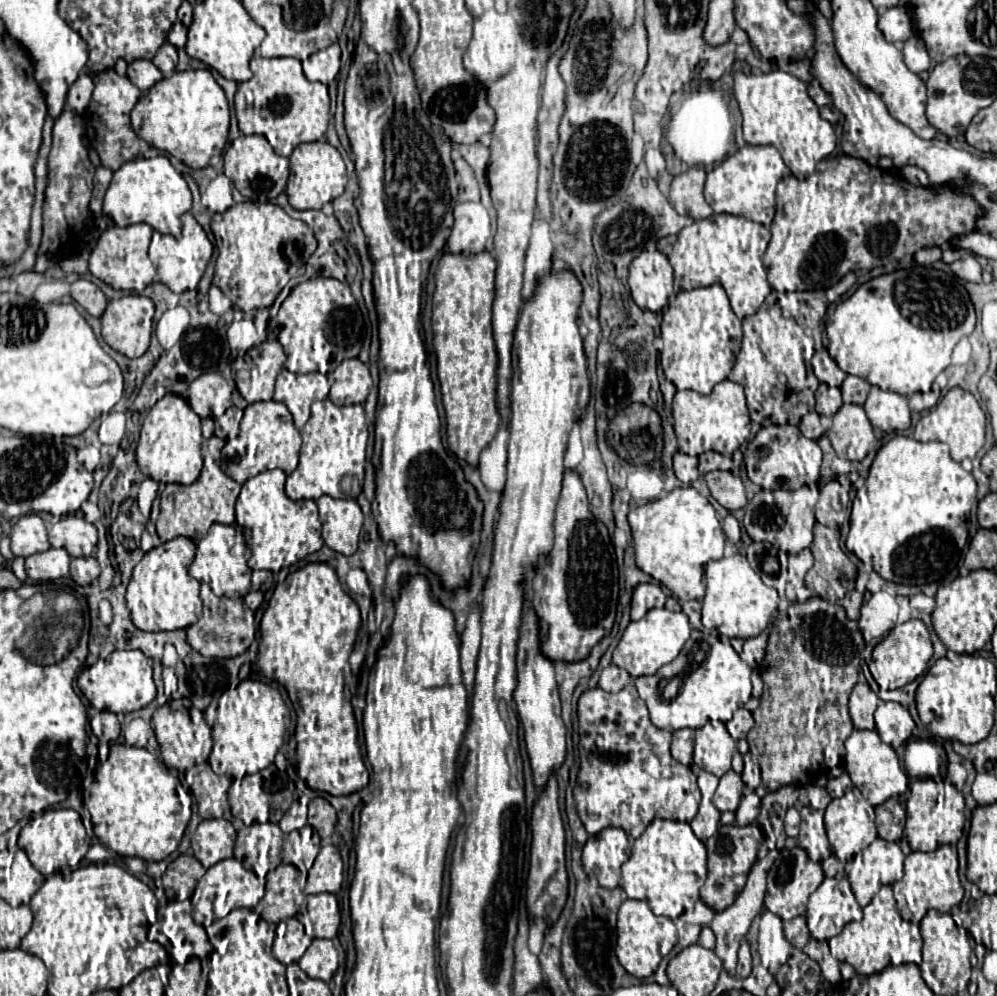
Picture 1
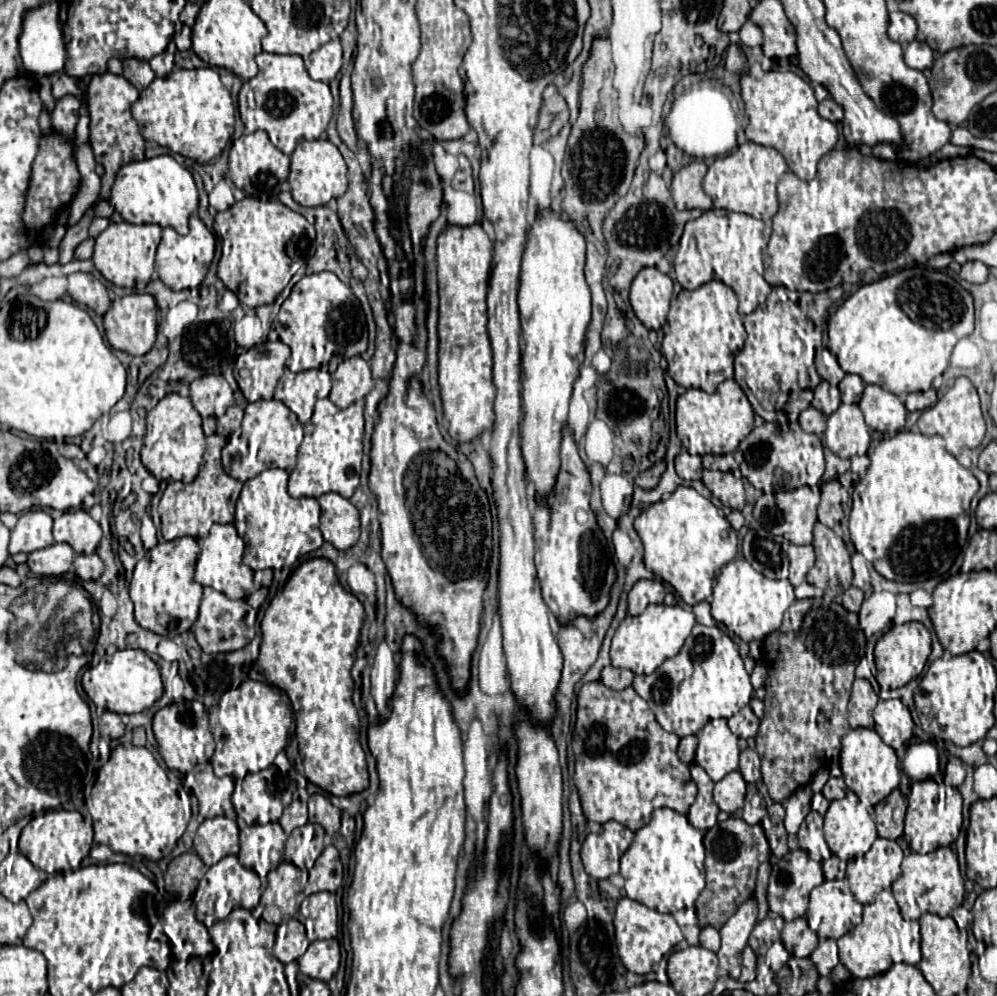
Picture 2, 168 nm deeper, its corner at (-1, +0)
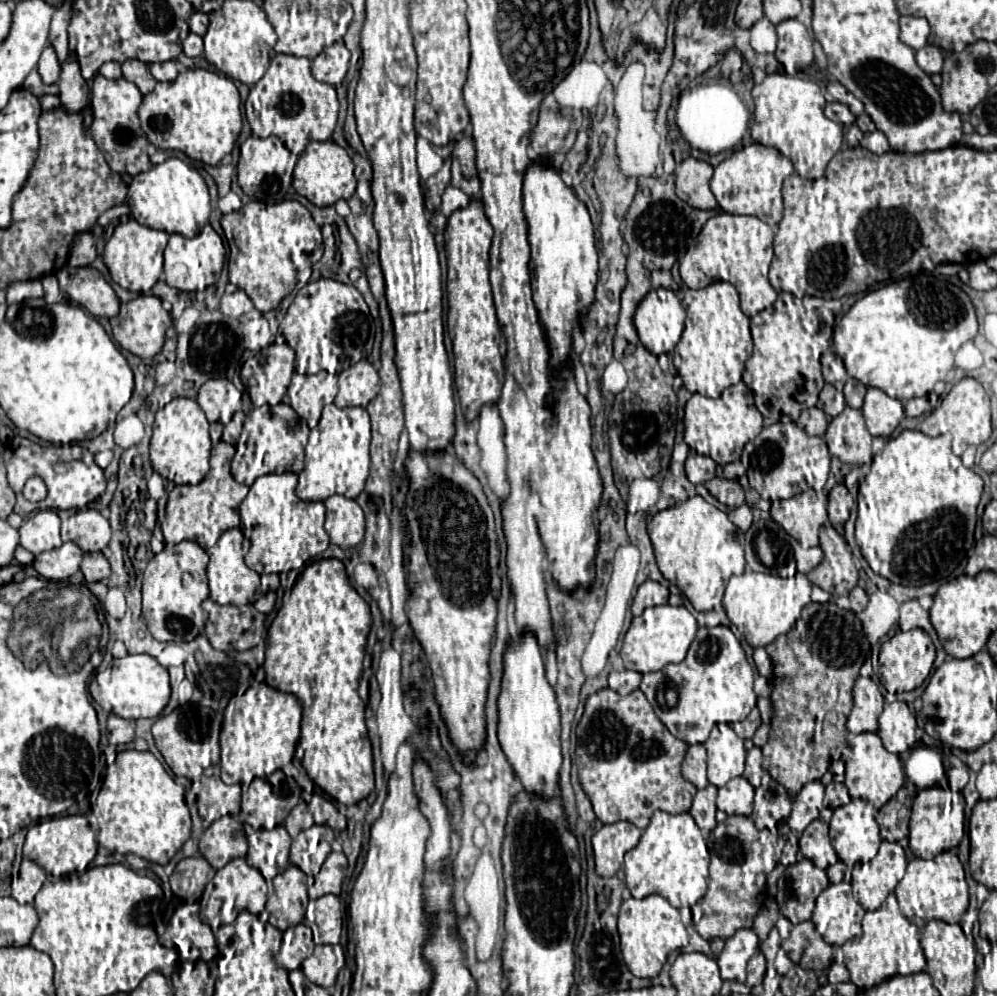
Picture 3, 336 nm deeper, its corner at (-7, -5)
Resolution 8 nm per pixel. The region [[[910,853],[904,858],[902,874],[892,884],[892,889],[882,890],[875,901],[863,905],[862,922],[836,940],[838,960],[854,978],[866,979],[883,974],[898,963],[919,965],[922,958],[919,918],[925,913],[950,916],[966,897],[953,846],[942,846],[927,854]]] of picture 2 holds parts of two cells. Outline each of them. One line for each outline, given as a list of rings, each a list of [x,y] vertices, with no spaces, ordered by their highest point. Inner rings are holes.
[[[953,846],[936,848],[934,852],[919,854],[910,852],[902,862],[902,874],[892,884],[892,892],[904,920],[918,920],[925,914],[950,916],[956,907],[960,907],[966,897],[963,878],[960,872],[957,854]]]
[[[892,889],[879,892],[875,901],[863,905],[862,922],[836,940],[838,960],[852,977],[866,979],[883,974],[893,964],[919,965],[921,929],[918,920],[904,920]]]

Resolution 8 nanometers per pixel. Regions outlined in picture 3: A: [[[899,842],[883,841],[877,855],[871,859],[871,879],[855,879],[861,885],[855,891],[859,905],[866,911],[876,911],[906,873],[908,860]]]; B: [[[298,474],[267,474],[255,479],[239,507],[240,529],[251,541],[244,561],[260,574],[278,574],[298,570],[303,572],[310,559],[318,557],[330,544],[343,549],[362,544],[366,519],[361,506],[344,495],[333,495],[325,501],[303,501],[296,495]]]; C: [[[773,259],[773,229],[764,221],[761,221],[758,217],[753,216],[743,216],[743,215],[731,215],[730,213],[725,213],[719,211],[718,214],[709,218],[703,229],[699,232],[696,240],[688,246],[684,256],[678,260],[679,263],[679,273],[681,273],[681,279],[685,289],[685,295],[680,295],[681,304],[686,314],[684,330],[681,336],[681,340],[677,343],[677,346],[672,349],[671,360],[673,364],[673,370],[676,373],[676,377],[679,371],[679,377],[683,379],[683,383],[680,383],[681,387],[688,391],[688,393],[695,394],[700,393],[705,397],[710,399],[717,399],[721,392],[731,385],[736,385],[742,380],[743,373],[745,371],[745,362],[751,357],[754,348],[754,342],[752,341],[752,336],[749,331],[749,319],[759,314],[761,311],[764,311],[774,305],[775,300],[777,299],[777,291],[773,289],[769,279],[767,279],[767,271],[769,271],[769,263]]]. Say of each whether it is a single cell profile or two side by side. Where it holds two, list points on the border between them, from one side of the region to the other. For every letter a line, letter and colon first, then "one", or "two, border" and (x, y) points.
A: one
B: two, border (324, 502), (326, 515), (323, 528), (329, 537), (330, 543)
C: two, border (685, 288), (701, 288), (717, 280), (727, 281), (738, 294), (739, 308), (750, 317)

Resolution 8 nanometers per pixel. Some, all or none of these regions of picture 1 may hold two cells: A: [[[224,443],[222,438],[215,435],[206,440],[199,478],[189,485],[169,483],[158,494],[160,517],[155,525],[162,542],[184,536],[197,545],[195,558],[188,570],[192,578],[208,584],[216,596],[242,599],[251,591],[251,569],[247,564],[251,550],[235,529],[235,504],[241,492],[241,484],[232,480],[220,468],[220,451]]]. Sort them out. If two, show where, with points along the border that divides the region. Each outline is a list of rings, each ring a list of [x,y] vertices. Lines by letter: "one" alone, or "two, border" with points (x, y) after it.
A: two, border (234, 525), (214, 523), (196, 544)

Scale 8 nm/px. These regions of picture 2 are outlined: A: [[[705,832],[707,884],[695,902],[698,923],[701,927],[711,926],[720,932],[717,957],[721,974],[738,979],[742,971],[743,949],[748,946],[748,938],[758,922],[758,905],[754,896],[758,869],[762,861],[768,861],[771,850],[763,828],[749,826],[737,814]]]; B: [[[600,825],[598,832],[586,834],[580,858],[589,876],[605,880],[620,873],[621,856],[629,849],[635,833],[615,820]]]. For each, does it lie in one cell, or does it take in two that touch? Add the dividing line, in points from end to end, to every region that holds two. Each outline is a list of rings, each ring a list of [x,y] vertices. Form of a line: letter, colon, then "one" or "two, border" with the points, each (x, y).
A: two, border (753, 895), (745, 899), (735, 909), (719, 930)
B: one

